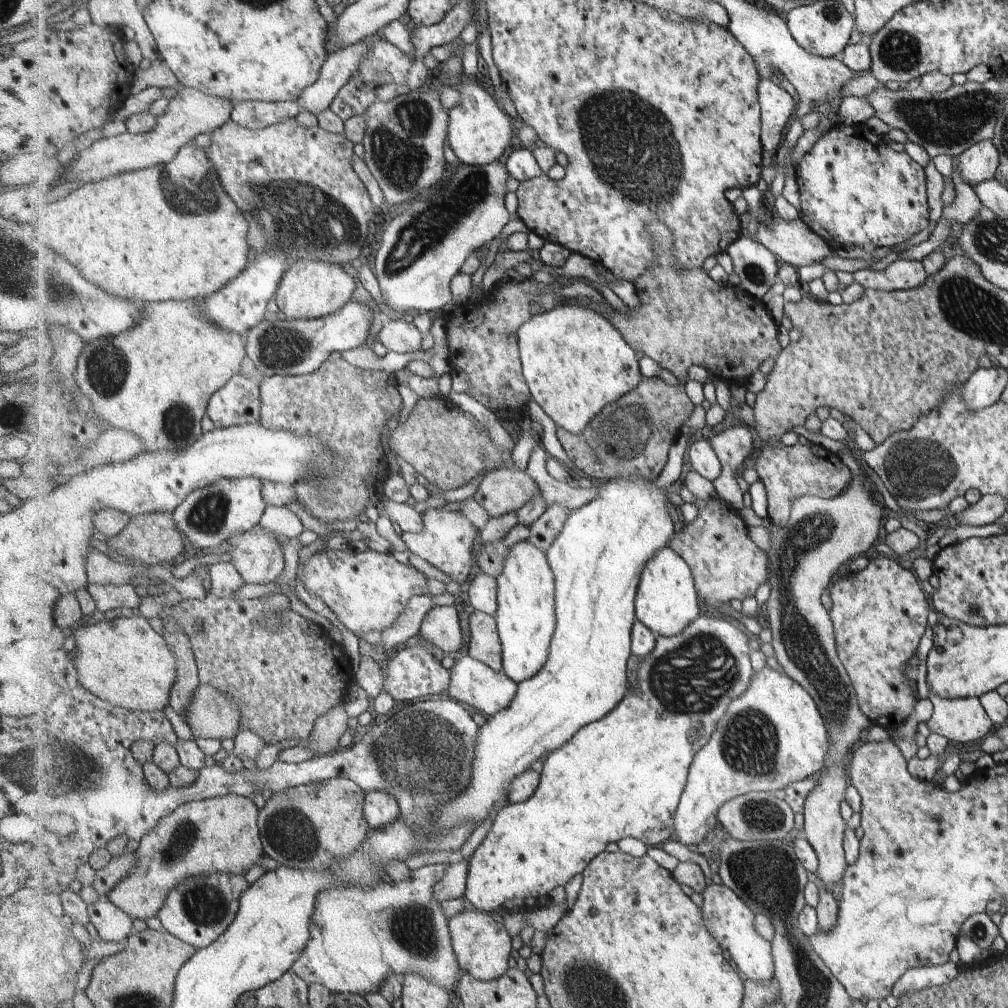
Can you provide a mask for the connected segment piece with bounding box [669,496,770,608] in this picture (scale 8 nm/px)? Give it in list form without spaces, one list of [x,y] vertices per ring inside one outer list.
[[[719,496],[693,503],[698,507],[694,521],[673,536],[669,543],[689,564],[698,593],[709,606],[719,606],[737,598],[740,601],[755,596],[757,588],[770,578],[770,556],[749,536],[748,525],[727,501]]]

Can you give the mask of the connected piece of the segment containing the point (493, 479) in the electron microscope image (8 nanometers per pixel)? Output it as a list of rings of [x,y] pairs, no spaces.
[[[512,465],[487,472],[473,496],[491,517],[502,517],[521,510],[539,491],[527,471]]]

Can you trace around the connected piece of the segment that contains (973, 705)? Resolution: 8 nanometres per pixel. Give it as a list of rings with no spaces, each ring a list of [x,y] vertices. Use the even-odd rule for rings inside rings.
[[[927,686],[931,716],[923,723],[931,733],[937,733],[957,747],[985,738],[993,731],[993,724],[978,698],[944,699],[934,695]]]

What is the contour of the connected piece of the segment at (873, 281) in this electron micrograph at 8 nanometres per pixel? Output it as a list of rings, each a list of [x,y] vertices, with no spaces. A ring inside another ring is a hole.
[[[897,259],[883,270],[861,269],[853,274],[854,282],[866,289],[880,291],[898,291],[919,286],[927,274],[921,261]]]

